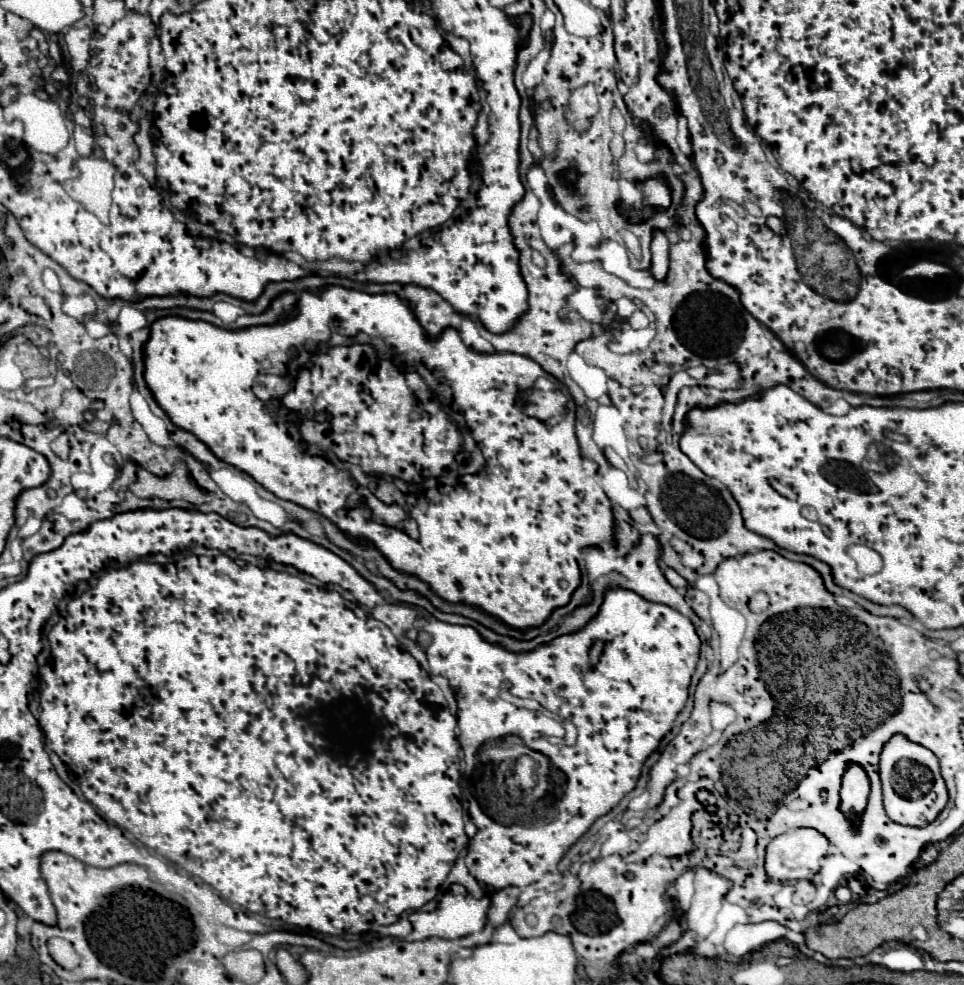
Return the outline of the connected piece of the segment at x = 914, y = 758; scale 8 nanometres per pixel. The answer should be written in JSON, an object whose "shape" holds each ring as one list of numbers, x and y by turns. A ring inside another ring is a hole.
{"shape":[[894,734,880,754,880,778,884,792,886,814,904,826,926,826,946,806,948,790,940,774,938,758,924,746,908,740,902,734]]}

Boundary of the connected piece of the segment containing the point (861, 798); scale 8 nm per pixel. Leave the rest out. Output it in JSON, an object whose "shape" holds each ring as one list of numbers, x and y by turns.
{"shape":[[848,764,846,772,842,776,842,790,840,790,840,810,846,816,860,816,860,812,866,808,866,800,870,794,870,780,860,764]]}

